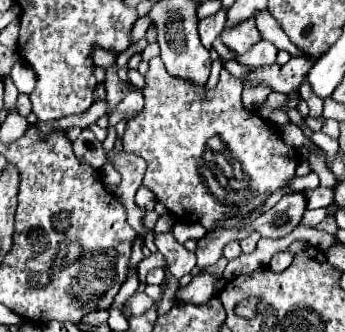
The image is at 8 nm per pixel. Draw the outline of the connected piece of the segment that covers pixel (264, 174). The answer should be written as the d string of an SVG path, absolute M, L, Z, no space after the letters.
M155 56L149 60L149 70L145 74L145 106L127 122L123 134L125 152L141 156L147 162L143 186L147 186L171 214L181 220L199 222L207 230L213 230L215 220L241 216L261 206L269 194L295 176L297 168L295 148L283 142L277 128L243 106L241 92L241 80L231 76L227 70L221 70L215 88L207 88L205 84L197 86L189 80L171 76L161 58Z

